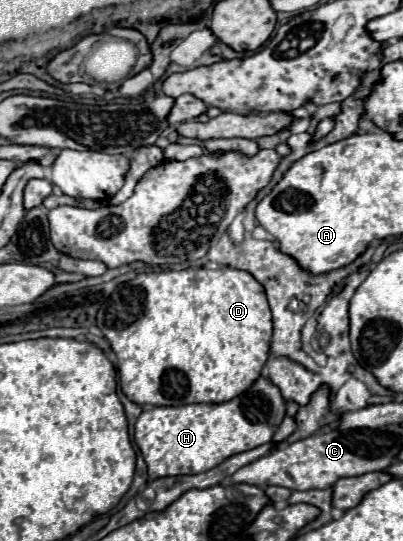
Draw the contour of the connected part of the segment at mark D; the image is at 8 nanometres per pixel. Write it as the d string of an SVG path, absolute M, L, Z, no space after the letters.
M186 268L186 270L166 270L166 272L146 272L138 274L136 278L120 284L108 300L102 302L98 316L96 316L96 326L100 332L108 338L112 350L118 356L118 378L120 378L120 388L128 396L128 400L144 406L182 406L182 404L196 404L196 402L226 402L230 398L236 398L238 394L246 392L252 384L254 378L260 376L262 366L268 360L268 350L270 350L270 340L272 340L272 316L268 308L268 300L264 294L264 288L260 282L254 280L252 274L236 268Z

